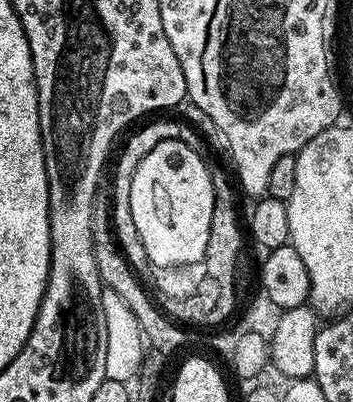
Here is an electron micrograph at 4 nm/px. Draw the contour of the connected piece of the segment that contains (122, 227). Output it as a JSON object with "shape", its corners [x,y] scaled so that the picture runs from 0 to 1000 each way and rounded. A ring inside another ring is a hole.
{"shape":[[[433,299],[425,308],[402,306],[388,331],[357,353],[343,368],[343,391],[331,398],[331,420],[320,428],[320,507],[314,505],[314,565],[329,585],[334,607],[343,609],[343,624],[365,647],[380,677],[408,679],[416,667],[411,624],[405,622],[405,602],[394,592],[394,572],[382,572],[382,542],[371,542],[371,443],[382,433],[382,423],[394,413],[394,403],[416,383],[428,383],[428,373],[439,373],[439,363],[465,348],[510,348],[521,346],[530,363],[567,371],[575,358],[575,341],[544,308],[501,299]]]}

